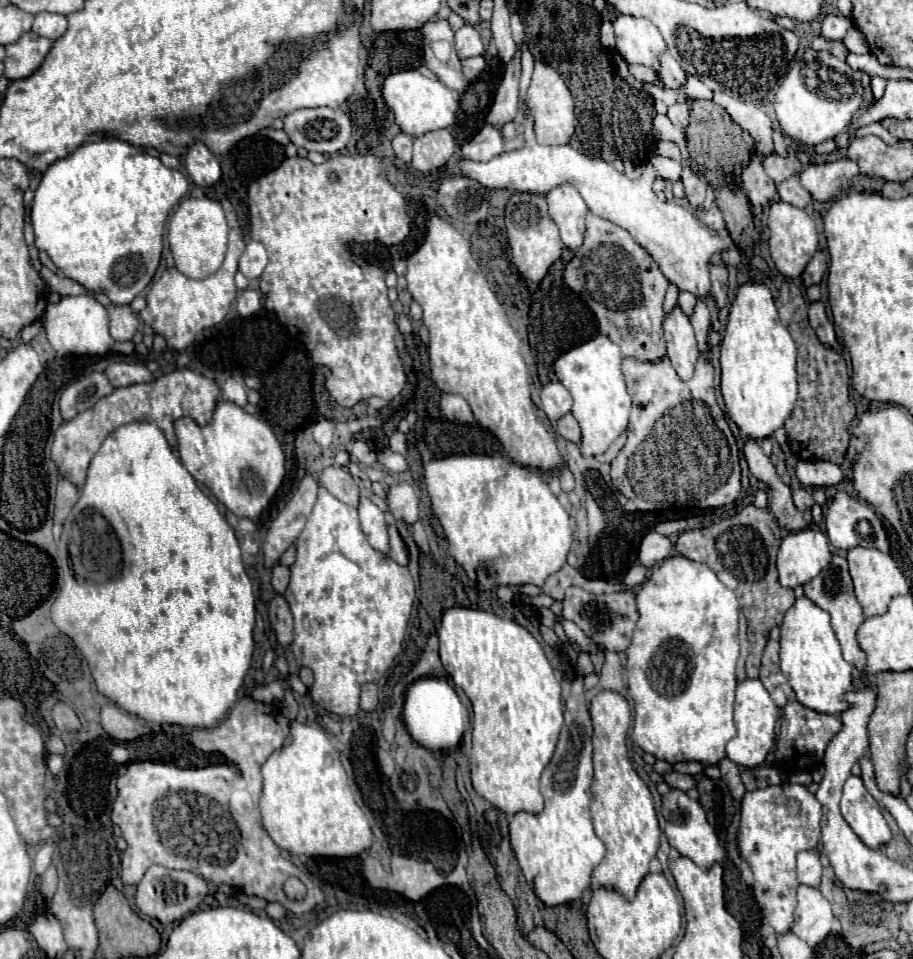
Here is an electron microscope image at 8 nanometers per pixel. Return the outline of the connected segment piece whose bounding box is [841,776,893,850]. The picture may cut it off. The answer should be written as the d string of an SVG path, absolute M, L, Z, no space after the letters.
M849 776L843 786L841 814L867 848L879 850L891 842L891 828L883 818L879 804L865 790L859 776Z

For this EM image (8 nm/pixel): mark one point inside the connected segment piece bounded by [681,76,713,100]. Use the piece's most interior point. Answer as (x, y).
(694, 86)

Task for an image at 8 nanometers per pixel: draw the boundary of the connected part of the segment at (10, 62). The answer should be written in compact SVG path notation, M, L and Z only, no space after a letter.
M25 32L17 42L5 46L5 76L9 80L31 76L41 66L41 60L47 56L51 44L53 42L49 38Z

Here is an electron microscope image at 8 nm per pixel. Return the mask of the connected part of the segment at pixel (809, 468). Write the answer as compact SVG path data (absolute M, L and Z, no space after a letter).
M797 462L797 480L807 486L835 486L843 480L843 472L833 462Z

